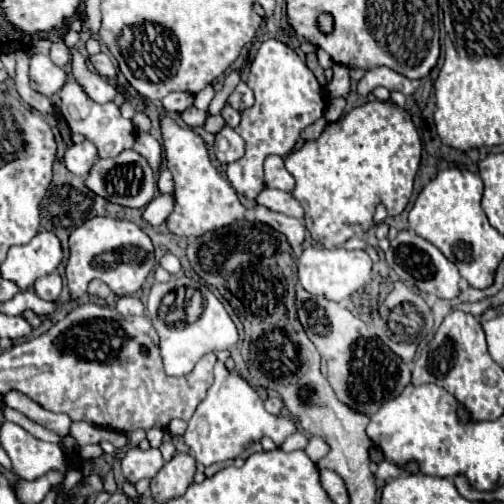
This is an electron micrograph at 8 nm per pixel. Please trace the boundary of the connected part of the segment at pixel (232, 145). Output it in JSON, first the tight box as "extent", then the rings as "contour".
{"extent":[214,126,244,164],"contour":[[[224,126],[224,128],[216,134],[214,152],[216,152],[218,162],[230,164],[230,162],[242,158],[242,154],[244,154],[244,140],[242,140],[230,126]]]}

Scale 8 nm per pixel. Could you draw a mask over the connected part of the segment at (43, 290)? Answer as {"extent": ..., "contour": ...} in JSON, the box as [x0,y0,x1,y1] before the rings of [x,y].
{"extent":[34,272,62,300],"contour":[[[58,272],[42,276],[34,282],[34,290],[42,300],[56,300],[62,290],[62,278]]]}

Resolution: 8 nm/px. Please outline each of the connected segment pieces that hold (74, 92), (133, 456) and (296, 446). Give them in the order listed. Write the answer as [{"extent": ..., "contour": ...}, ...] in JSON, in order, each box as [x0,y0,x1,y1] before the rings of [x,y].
[{"extent":[60,82,136,158],"contour":[[[68,82],[60,90],[60,112],[66,118],[72,132],[86,136],[86,140],[90,140],[98,148],[98,158],[118,156],[122,150],[128,150],[134,146],[136,130],[132,126],[132,120],[126,120],[114,102],[98,104],[98,102],[90,100],[76,82]]]},{"extent":[122,448,164,484],"contour":[[[132,448],[122,458],[122,474],[132,484],[136,484],[142,478],[154,478],[162,466],[164,460],[158,448],[148,448],[148,450]]]},{"extent":[282,432,306,452],"contour":[[[294,432],[294,434],[290,434],[288,438],[286,438],[286,442],[282,444],[282,450],[286,450],[286,452],[292,452],[292,450],[304,450],[306,448],[306,436],[304,434],[300,434],[300,432]]]}]

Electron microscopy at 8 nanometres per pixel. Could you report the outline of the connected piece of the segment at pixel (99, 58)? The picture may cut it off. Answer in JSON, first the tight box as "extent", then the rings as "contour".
{"extent":[90,52,116,78],"contour":[[[98,52],[98,54],[92,54],[90,56],[90,64],[94,66],[96,72],[100,72],[100,76],[106,76],[106,78],[112,78],[116,76],[116,70],[110,62],[110,58],[104,54],[104,52]]]}

